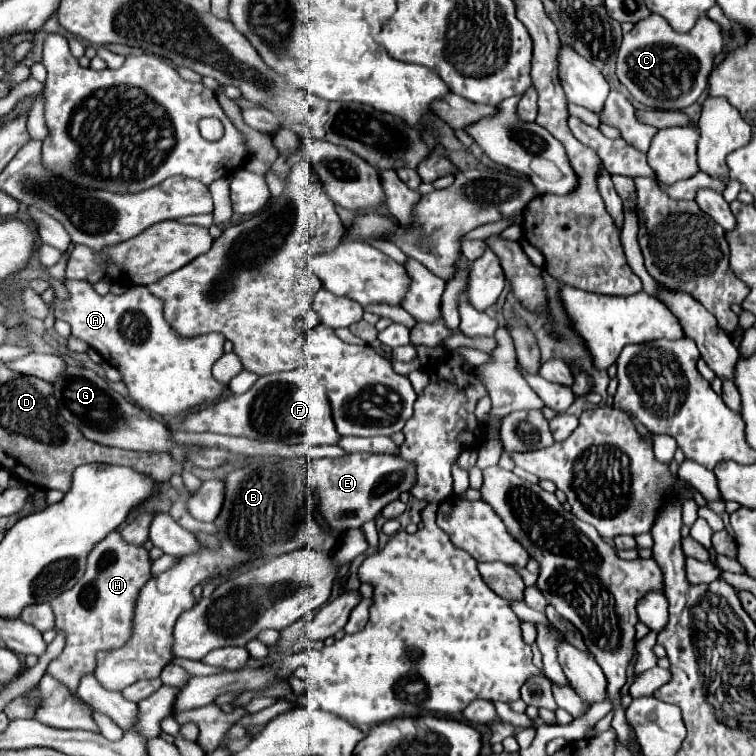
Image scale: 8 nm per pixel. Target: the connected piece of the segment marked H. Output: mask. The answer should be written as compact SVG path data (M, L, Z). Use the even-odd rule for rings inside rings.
M118 532L100 540L88 556L88 568L84 576L66 592L50 600L56 616L56 628L64 632L66 646L62 654L50 662L48 674L72 688L78 688L78 680L92 674L96 668L96 652L122 648L134 626L136 598L142 586L150 580L150 558L142 546L126 544Z

